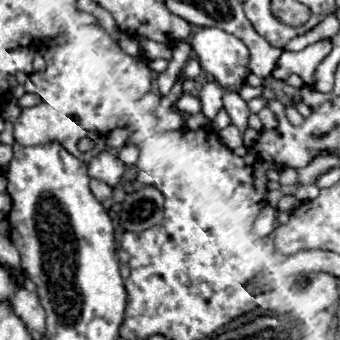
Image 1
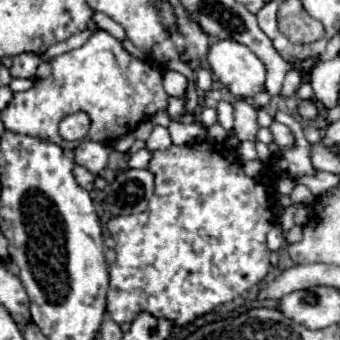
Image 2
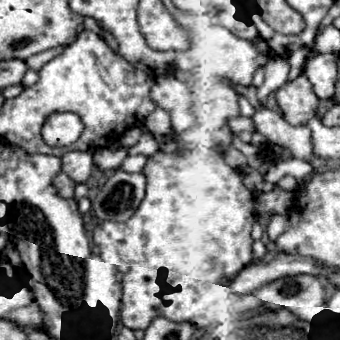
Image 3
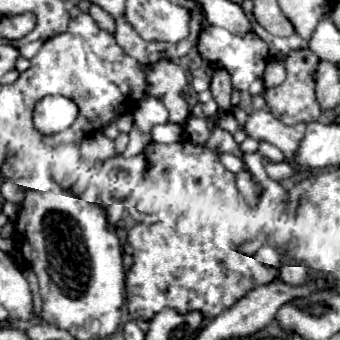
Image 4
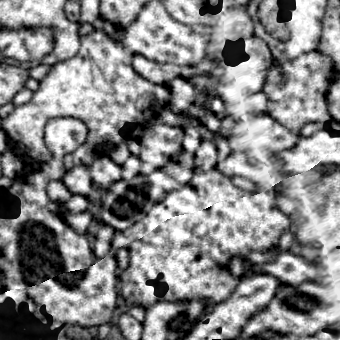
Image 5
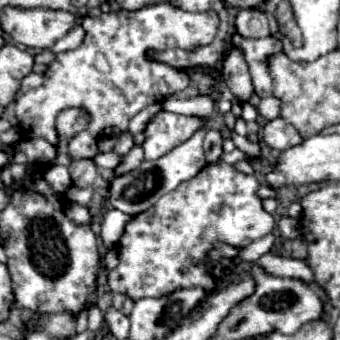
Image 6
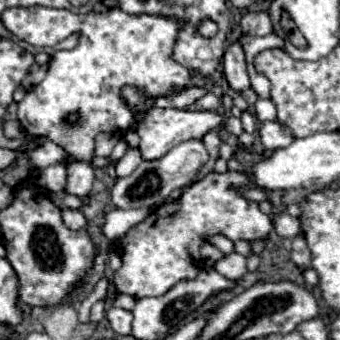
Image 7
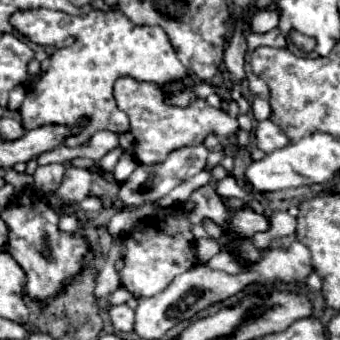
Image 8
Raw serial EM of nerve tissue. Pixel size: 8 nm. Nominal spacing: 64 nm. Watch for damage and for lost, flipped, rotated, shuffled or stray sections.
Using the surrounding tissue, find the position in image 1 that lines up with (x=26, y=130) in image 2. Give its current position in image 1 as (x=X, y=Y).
(x=39, y=145)

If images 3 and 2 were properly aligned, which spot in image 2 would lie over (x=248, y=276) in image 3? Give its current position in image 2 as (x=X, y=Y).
(x=263, y=287)

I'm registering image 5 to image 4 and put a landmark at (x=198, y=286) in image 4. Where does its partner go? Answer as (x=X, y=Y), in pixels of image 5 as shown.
(x=194, y=280)

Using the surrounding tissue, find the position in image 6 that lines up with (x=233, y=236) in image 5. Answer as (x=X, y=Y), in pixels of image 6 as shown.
(x=218, y=234)

